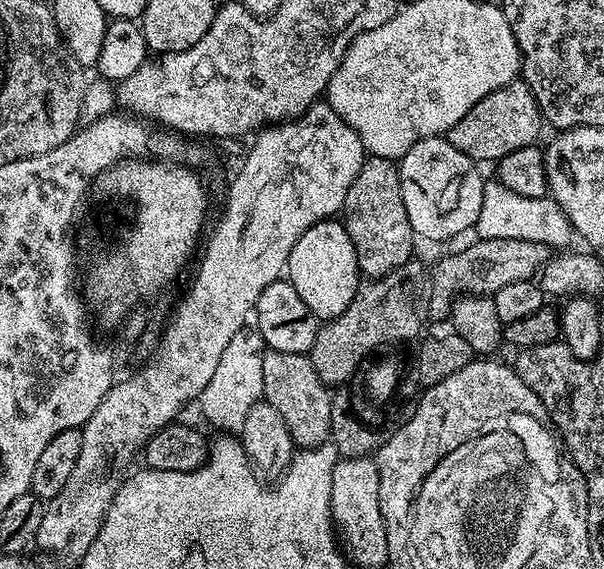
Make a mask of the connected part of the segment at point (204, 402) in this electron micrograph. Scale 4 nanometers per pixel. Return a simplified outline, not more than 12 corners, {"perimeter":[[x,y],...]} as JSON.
{"perimeter":[[258,329],[233,334],[211,381],[179,411],[227,434],[263,397],[267,351]]}

